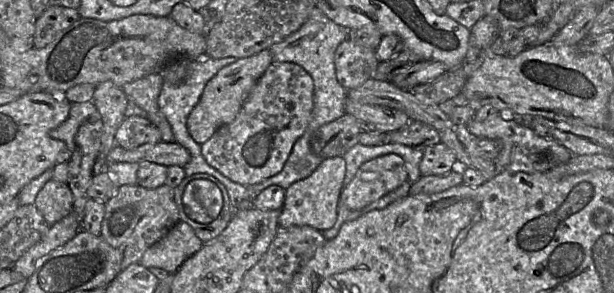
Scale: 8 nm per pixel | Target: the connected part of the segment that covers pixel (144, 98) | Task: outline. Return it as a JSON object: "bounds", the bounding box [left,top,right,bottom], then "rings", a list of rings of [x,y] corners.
{"bounds":[122,73,173,143],"rings":[[[155,73],[128,83],[122,89],[128,100],[142,109],[147,118],[159,128],[162,134],[162,142],[173,143],[172,128],[158,105],[163,82],[163,77],[159,73]]]}

